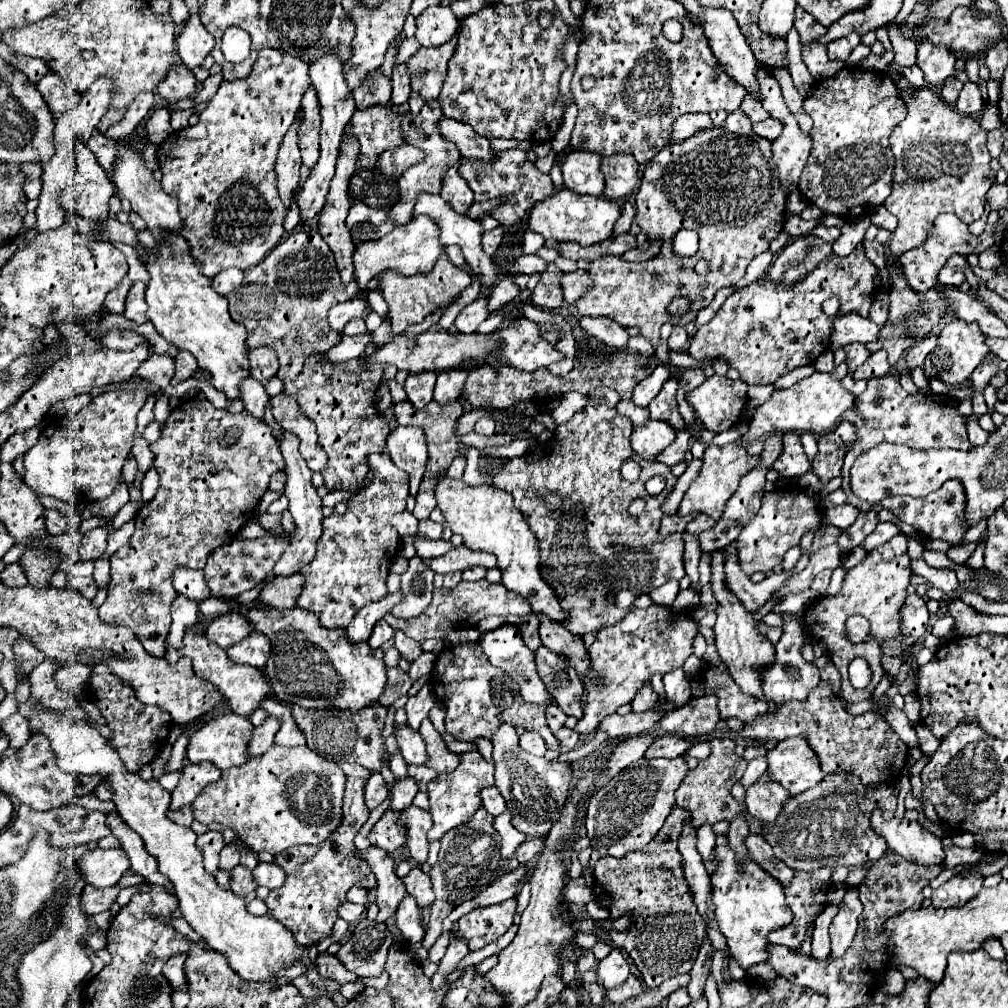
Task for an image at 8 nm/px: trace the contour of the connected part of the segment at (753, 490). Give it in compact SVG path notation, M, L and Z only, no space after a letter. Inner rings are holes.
M773 434L773 436L769 436L765 440L765 448L763 448L763 454L761 454L761 462L749 474L745 474L741 478L739 488L735 490L735 494L725 504L725 510L721 514L721 520L711 530L699 534L699 542L701 542L701 548L703 550L719 550L725 544L731 544L739 536L739 532L749 524L749 520L759 512L761 498L765 494L765 474L771 470L773 460L777 460L777 456L781 454L781 438L783 438L783 434Z

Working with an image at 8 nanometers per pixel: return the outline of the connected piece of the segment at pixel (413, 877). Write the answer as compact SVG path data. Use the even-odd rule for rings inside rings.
M419 866L411 868L411 872L407 876L401 878L407 892L417 900L417 906L423 908L423 906L431 906L435 896L433 896L433 890L431 890L431 880L427 874L423 874L423 870Z

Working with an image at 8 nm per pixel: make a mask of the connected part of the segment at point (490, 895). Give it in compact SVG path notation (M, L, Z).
M519 866L517 870L497 878L493 884L485 886L483 892L479 892L475 898L459 904L443 922L443 934L451 934L453 932L453 926L459 918L463 918L465 914L469 914L471 910L475 908L485 908L485 906L493 906L493 904L499 904L503 900L509 900L509 898L515 898L517 896L517 882L521 878L525 878L527 874L527 868L525 866Z

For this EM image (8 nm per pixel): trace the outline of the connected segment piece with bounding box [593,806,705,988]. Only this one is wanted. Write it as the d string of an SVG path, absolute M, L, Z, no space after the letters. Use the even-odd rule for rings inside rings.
M675 806L649 846L629 852L621 860L603 856L595 866L593 896L597 904L605 906L611 918L627 912L633 914L633 928L629 934L611 932L611 942L631 956L649 988L657 988L663 980L689 972L705 936L705 922L691 898L683 876L683 860L677 850L677 838L687 816L689 810Z

